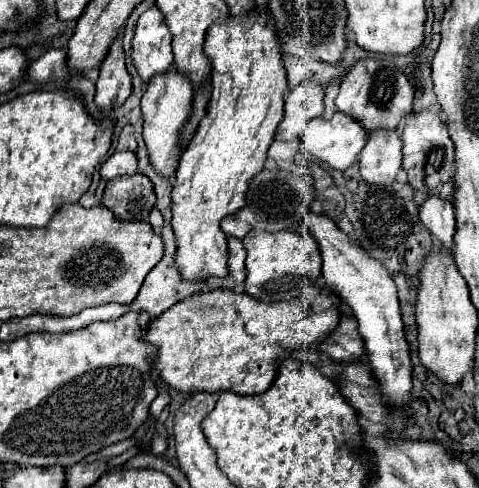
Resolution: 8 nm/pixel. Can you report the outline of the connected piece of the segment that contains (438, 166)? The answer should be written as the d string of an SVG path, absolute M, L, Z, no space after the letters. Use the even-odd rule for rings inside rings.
M432 110L408 114L402 130L402 142L404 142L402 166L408 172L408 182L424 194L444 194L442 188L446 186L448 178L454 172L454 144L448 136L446 124L442 122L442 114Z

